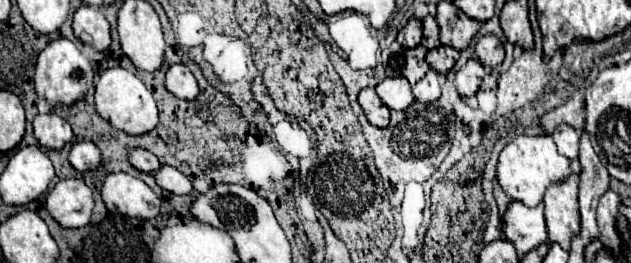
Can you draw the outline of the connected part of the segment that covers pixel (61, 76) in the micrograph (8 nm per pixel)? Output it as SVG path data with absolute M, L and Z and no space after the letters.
M54 39L38 55L36 73L34 73L34 87L36 87L36 93L50 103L72 105L80 97L84 97L86 91L92 87L92 77L94 77L94 69L90 65L90 61L80 53L80 49L68 39Z

